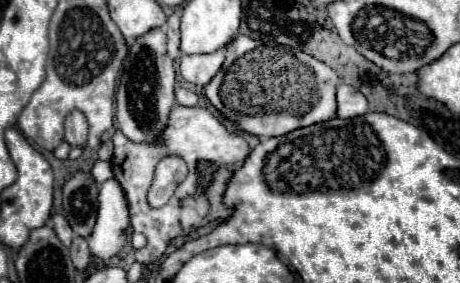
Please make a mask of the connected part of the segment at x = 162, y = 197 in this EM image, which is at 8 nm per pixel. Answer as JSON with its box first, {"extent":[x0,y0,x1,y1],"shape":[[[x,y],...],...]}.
{"extent":[148,157,188,207],"shape":[[[166,157],[166,161],[160,161],[154,175],[154,185],[150,187],[148,193],[150,205],[152,207],[166,205],[176,187],[184,181],[186,173],[188,173],[186,163],[180,157]]]}

